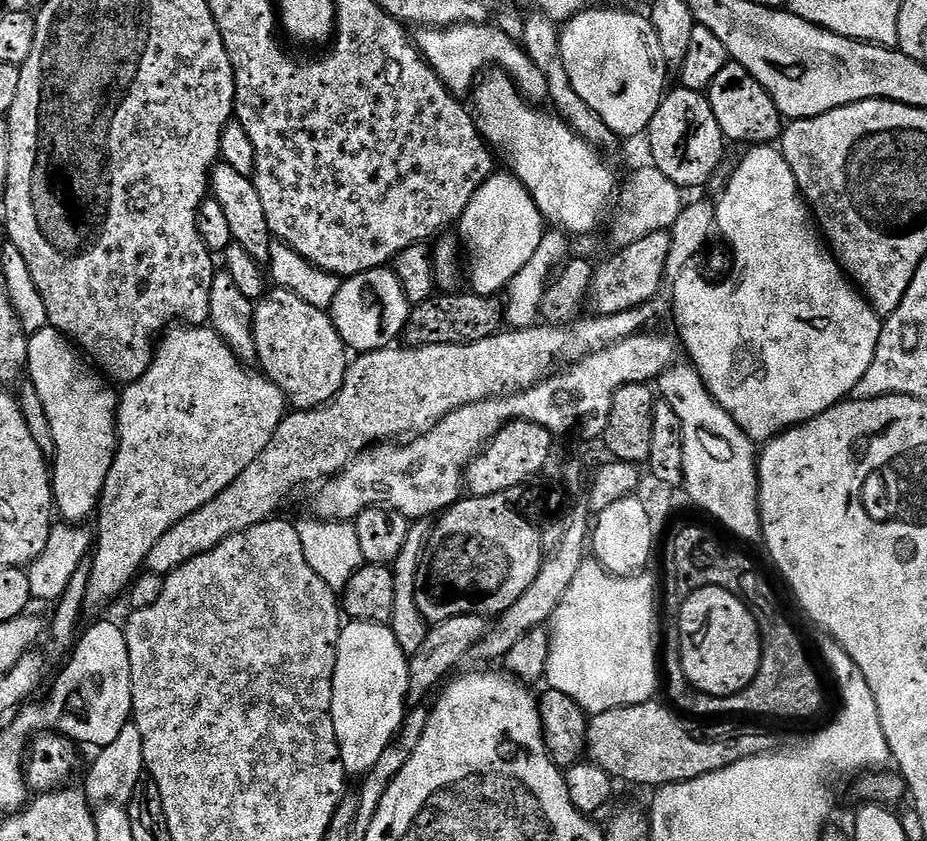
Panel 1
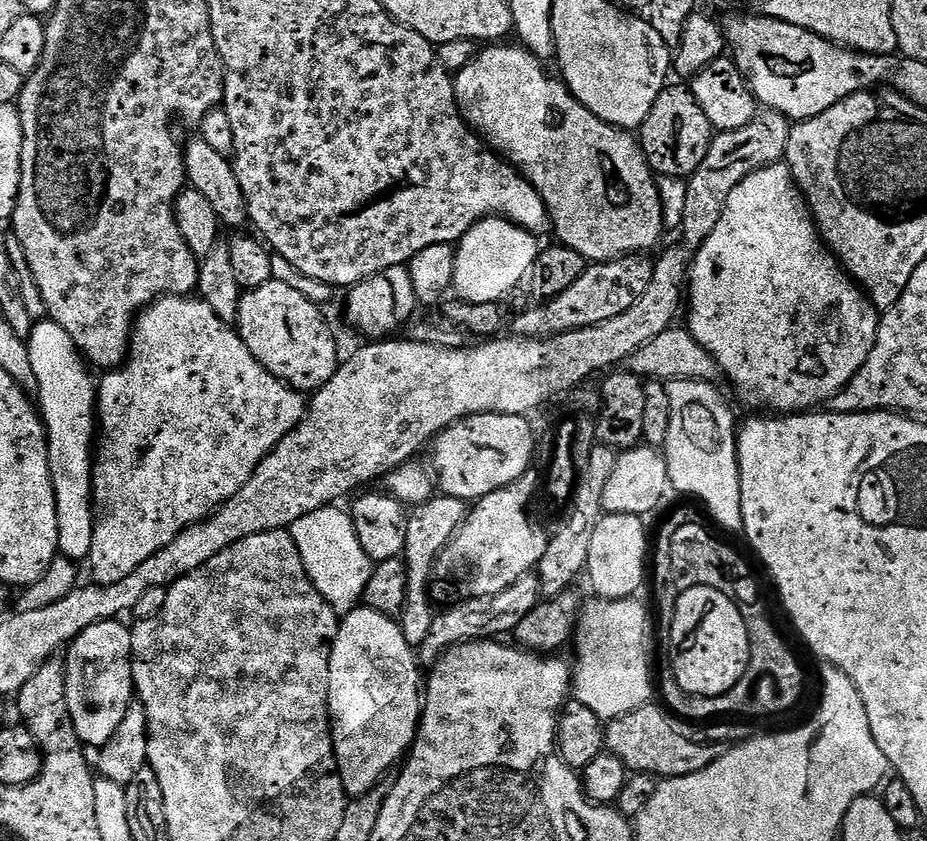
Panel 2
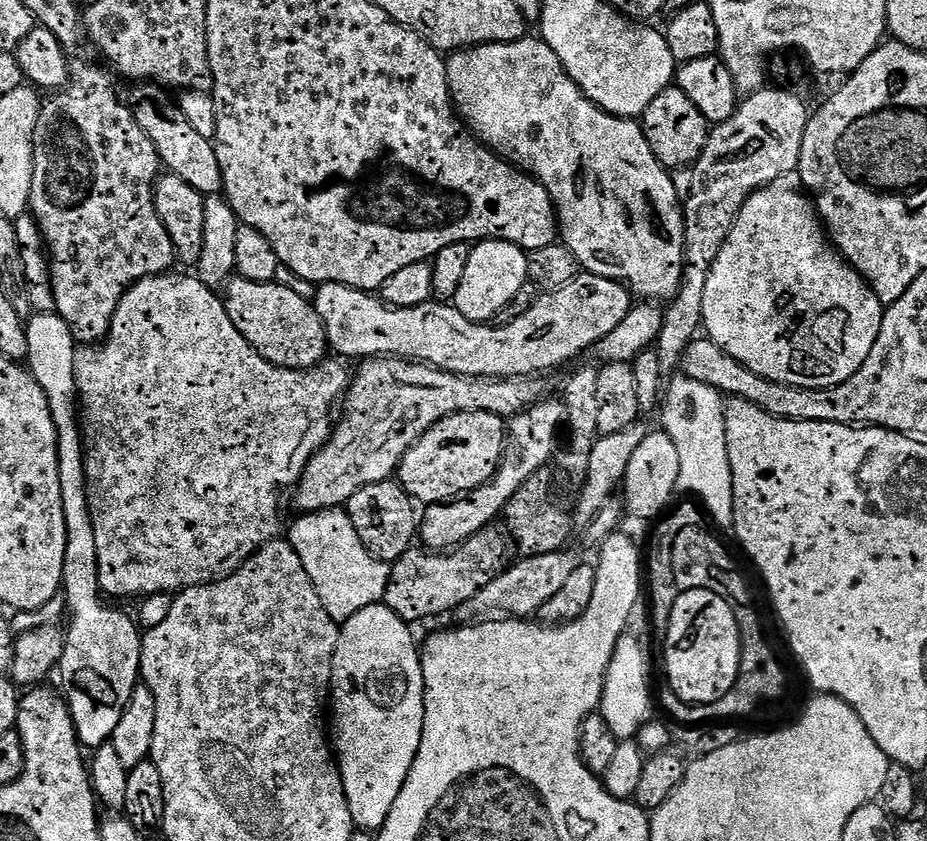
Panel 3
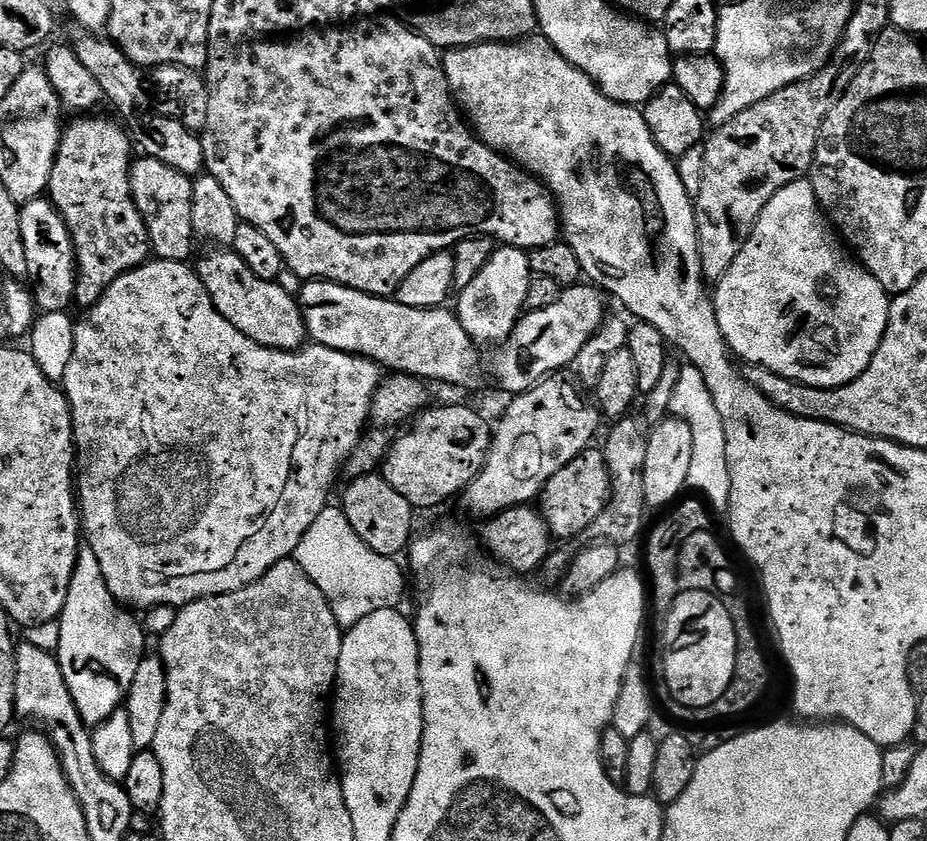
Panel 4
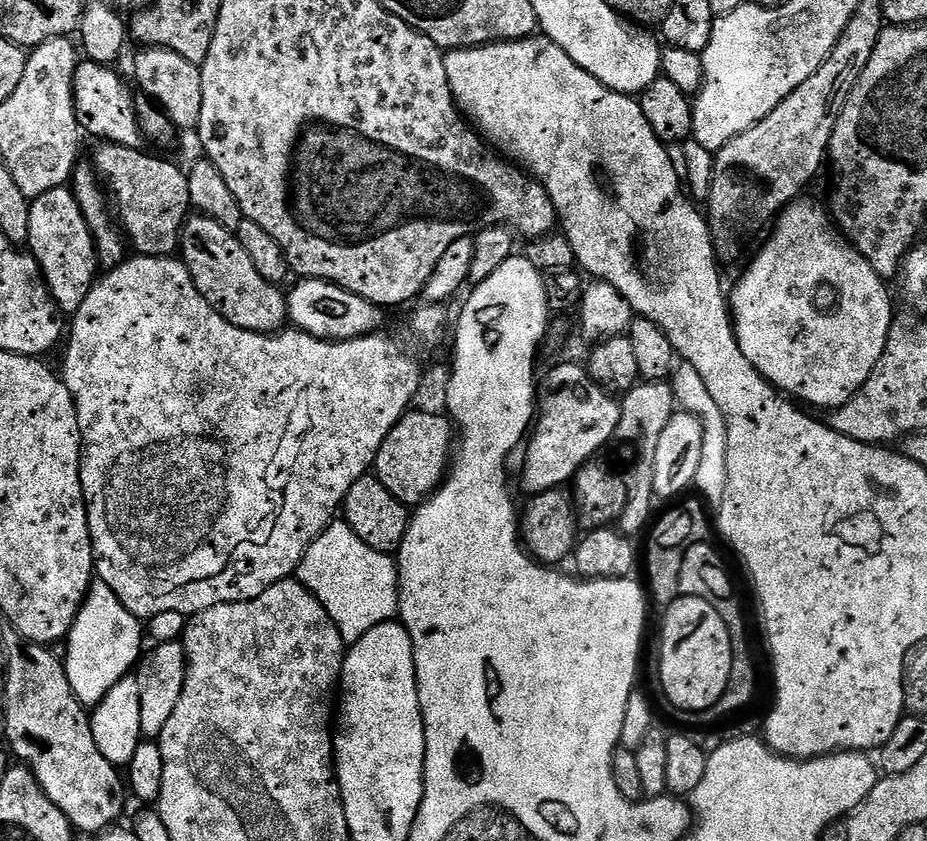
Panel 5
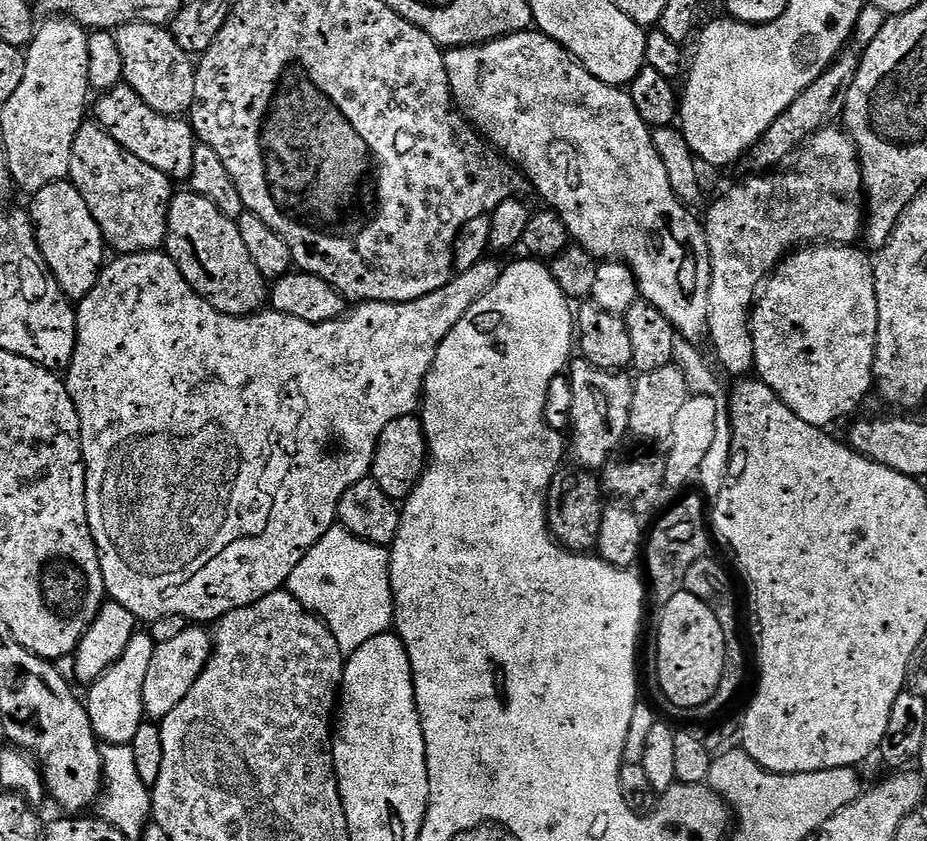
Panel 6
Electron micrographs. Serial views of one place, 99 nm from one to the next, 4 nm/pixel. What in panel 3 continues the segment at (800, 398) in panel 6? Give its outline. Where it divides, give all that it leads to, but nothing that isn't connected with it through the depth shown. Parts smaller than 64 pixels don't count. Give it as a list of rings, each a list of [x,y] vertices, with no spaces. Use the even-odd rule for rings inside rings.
[[[788,172],[764,188],[759,188],[742,206],[718,258],[714,262],[710,279],[706,282],[706,298],[702,302],[704,311],[702,328],[707,339],[721,346],[760,344],[758,370],[767,380],[786,382],[790,386],[799,388],[829,388],[846,382],[859,370],[862,362],[866,362],[866,358],[870,354],[870,350],[874,350],[874,342],[882,330],[882,318],[886,306],[874,294],[874,290],[868,287],[864,277],[844,259],[844,255],[832,243],[820,215],[816,212],[816,205],[801,191],[801,188],[799,175],[796,172]]]

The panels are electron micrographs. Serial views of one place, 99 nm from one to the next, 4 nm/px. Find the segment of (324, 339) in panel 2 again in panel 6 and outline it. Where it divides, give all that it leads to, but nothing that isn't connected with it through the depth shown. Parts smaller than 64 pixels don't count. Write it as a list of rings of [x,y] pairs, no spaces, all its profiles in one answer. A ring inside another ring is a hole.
[[[191,190],[173,195],[164,248],[178,270],[182,270],[182,278],[214,310],[231,316],[250,316],[269,303],[269,285],[258,266],[250,262],[250,253],[242,242],[242,234],[238,234],[236,221],[222,214],[210,198],[202,198],[202,194]]]

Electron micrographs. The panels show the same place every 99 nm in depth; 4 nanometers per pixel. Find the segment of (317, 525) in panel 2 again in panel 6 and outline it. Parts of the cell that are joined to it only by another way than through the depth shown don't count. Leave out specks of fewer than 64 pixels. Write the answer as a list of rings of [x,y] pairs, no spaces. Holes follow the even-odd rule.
[[[333,526],[326,530],[326,534],[322,534],[322,538],[318,538],[318,542],[314,542],[314,546],[310,546],[302,562],[294,566],[294,574],[290,574],[286,591],[298,598],[298,602],[302,602],[307,612],[315,612],[328,627],[330,634],[334,634],[334,642],[338,642],[340,649],[351,654],[358,650],[358,646],[370,642],[370,638],[378,638],[378,634],[393,627],[396,607],[392,597],[389,559],[390,552],[387,547],[371,544],[350,534],[345,528]]]

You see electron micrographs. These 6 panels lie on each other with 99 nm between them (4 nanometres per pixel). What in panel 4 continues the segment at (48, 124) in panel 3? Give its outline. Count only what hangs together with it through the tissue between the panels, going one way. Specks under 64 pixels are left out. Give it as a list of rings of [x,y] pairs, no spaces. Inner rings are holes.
[[[84,114],[81,115],[79,118],[72,118],[76,120],[72,120],[69,122],[67,121],[66,127],[60,133],[60,145],[58,146],[58,154],[56,155],[56,161],[54,162],[54,170],[50,170],[50,182],[48,183],[48,191],[46,193],[47,199],[52,201],[52,205],[58,210],[58,214],[62,214],[62,218],[66,222],[66,226],[70,230],[70,238],[74,242],[74,250],[76,251],[76,296],[75,296],[75,303],[77,305],[81,304],[81,309],[87,310],[93,308],[98,301],[102,298],[102,294],[106,294],[106,290],[111,284],[119,278],[122,274],[126,274],[130,270],[134,270],[138,266],[142,266],[143,264],[148,263],[150,259],[150,245],[148,242],[148,231],[146,230],[146,222],[142,222],[142,214],[138,214],[138,206],[134,202],[134,198],[132,197],[132,187],[130,186],[130,174],[132,173],[132,166],[134,163],[134,155],[132,156],[132,152],[134,153],[134,144],[133,141],[130,139],[129,133],[125,131],[123,127],[115,119],[112,120],[103,120],[100,117],[100,114]]]

